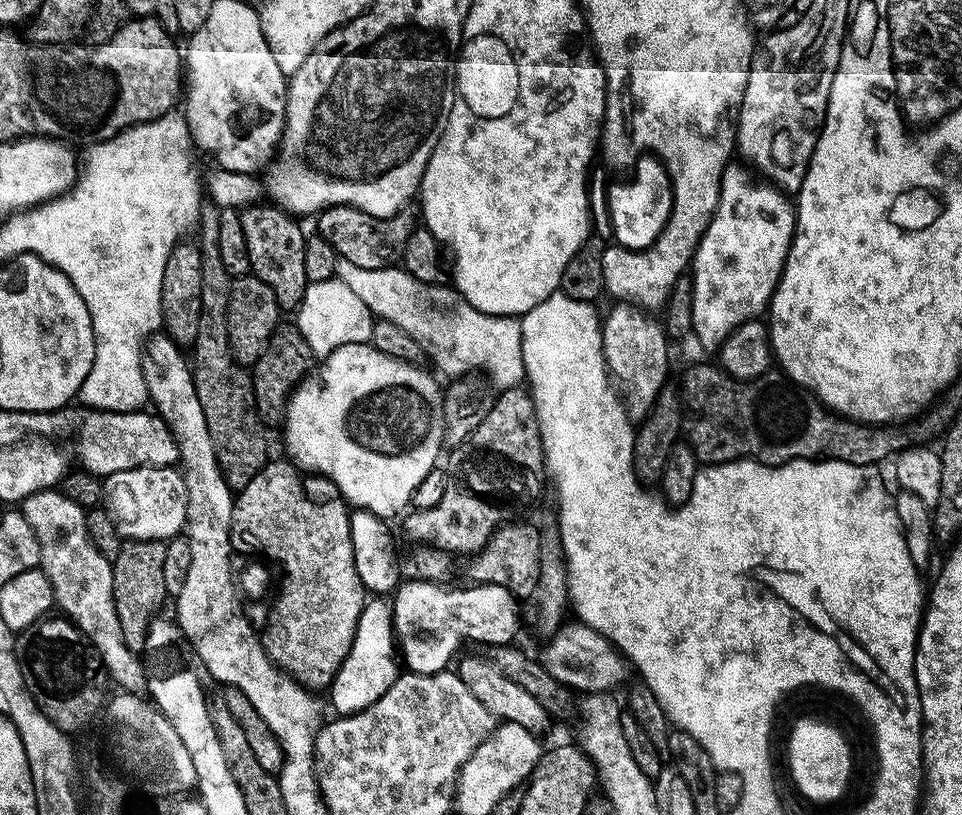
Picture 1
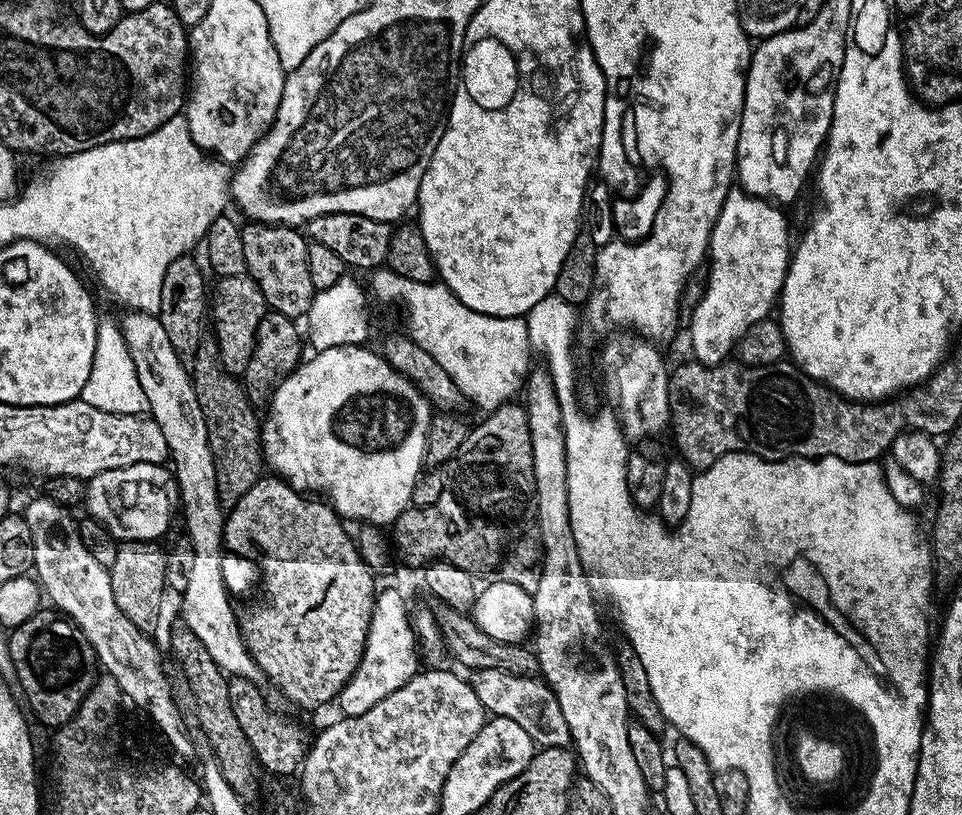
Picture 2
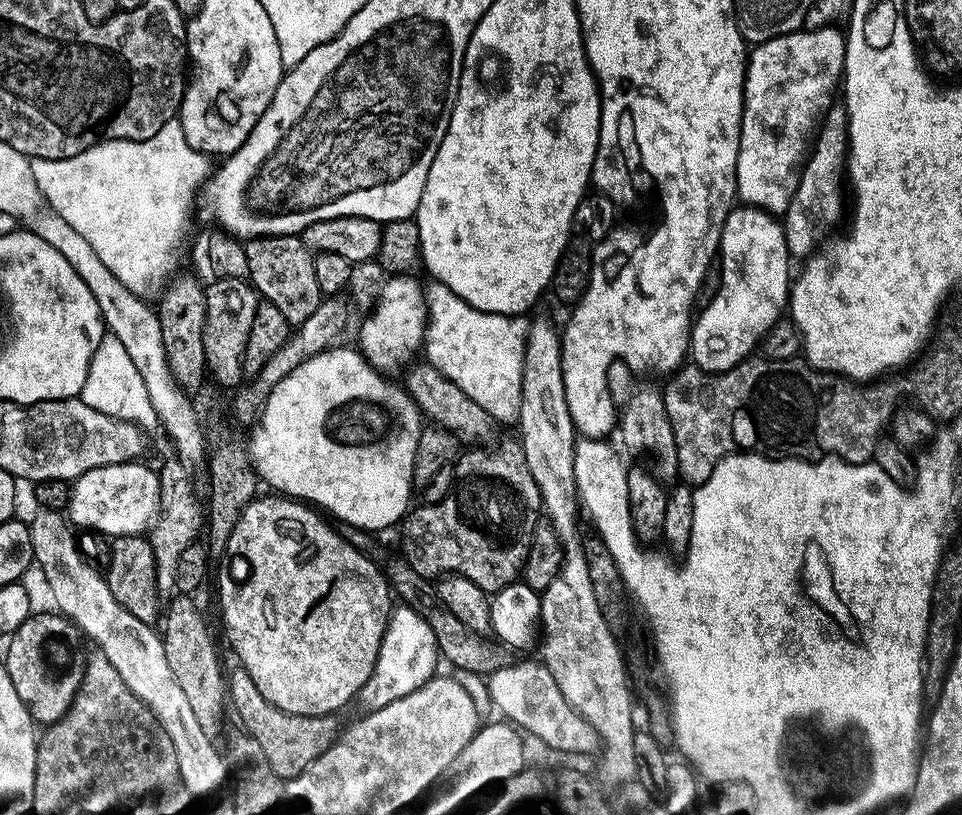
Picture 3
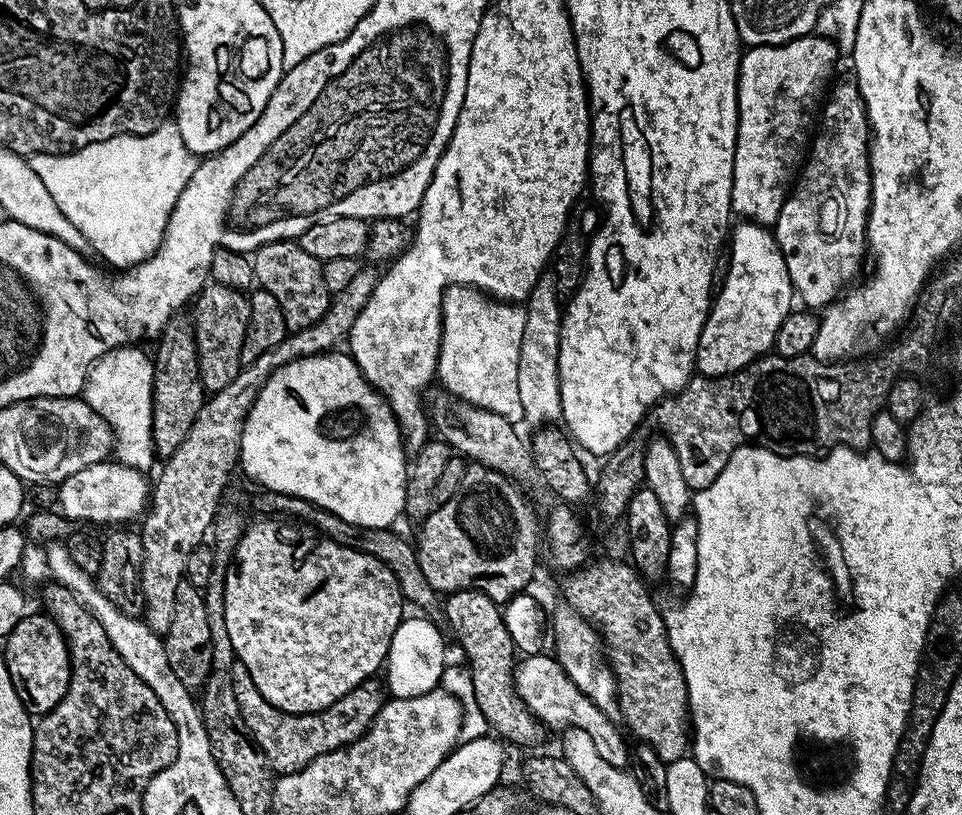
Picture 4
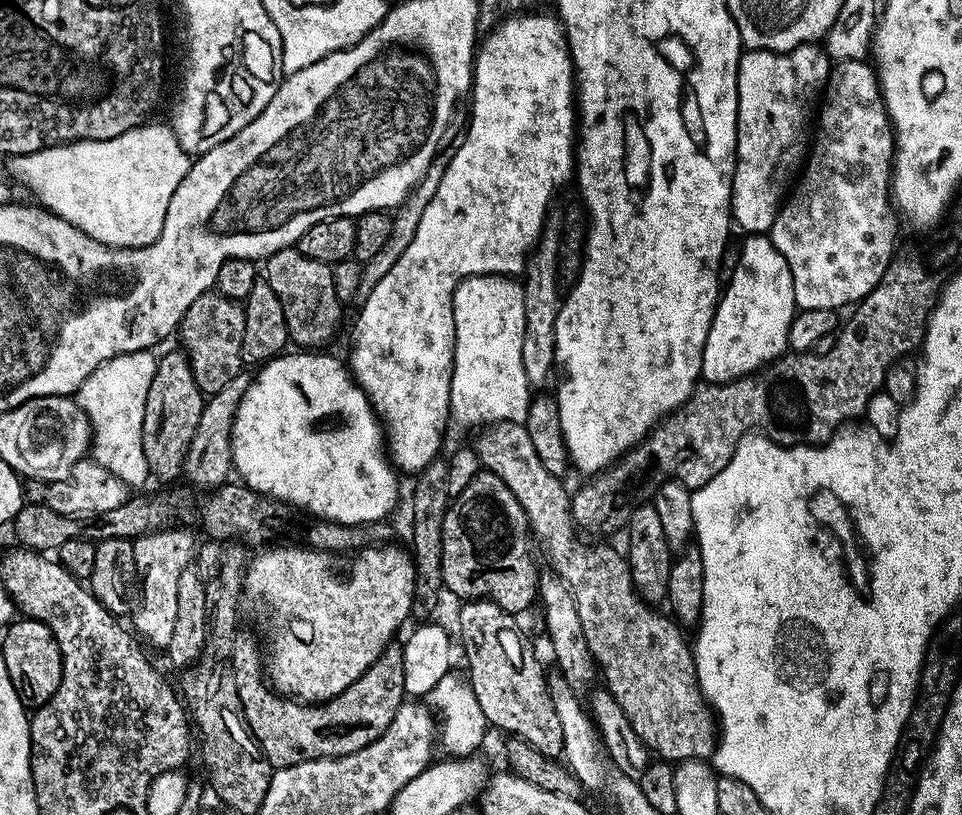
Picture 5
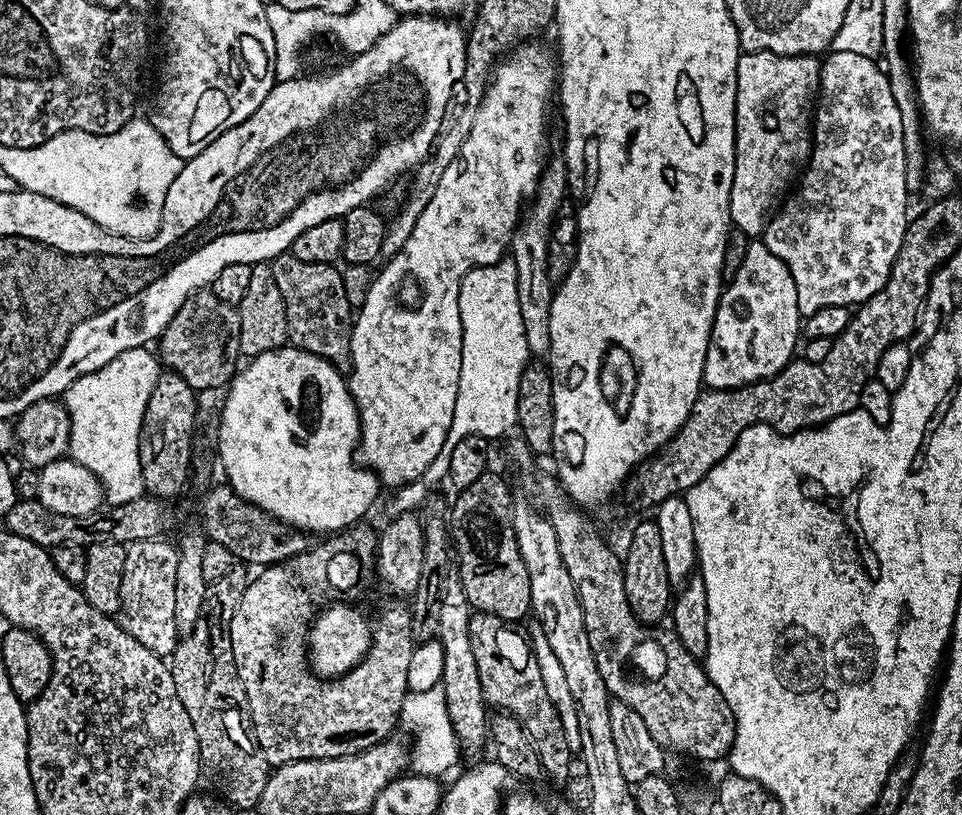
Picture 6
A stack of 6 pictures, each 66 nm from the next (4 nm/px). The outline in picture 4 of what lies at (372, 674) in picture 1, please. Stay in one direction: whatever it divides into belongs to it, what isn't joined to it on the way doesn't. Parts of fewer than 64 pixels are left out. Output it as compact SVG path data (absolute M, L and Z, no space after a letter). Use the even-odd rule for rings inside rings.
M420 614L412 615L401 620L398 630L394 630L388 647L386 692L389 697L397 700L437 691L441 687L446 667L443 634L428 621L431 619Z

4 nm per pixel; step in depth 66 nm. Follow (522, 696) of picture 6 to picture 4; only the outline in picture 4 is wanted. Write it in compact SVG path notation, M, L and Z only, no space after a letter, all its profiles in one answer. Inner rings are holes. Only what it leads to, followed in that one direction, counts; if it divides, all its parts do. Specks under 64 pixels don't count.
M474 590L449 592L445 600L448 601L445 604L443 601L442 612L444 608L444 616L448 619L461 650L464 651L463 659L472 674L474 698L478 702L478 710L482 710L489 726L500 724L499 735L509 745L521 744L522 747L528 748L531 744L538 743L546 733L546 728L523 704L513 684L518 653L515 642L510 638L510 630L506 630L504 625L501 605L486 598L486 594Z

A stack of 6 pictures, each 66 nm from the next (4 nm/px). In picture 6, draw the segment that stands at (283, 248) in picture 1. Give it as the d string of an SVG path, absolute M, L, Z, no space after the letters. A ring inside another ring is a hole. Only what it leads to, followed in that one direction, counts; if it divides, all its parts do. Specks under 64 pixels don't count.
M291 251L276 257L271 266L282 302L286 302L286 326L291 347L328 360L341 370L347 369L352 358L350 342L354 310L350 302L346 302L341 269L331 264L307 264L294 258Z

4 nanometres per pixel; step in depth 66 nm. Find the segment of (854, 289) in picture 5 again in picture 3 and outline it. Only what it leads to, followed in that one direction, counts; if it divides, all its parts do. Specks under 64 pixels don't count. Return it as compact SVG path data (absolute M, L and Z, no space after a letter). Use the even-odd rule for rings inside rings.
M833 106L829 108L827 116L824 117L820 131L814 141L814 147L804 163L804 173L800 176L798 190L790 202L790 206L782 213L784 225L784 237L788 247L789 257L807 258L817 251L825 243L828 231L840 220L840 215L845 215L844 192L846 196L846 161L848 159L848 113L843 107Z

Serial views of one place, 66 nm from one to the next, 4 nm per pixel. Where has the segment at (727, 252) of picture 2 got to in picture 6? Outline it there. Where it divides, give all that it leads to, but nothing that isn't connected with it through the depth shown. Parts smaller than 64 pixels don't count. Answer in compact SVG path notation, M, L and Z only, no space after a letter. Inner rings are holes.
M763 242L749 243L746 258L738 266L738 274L727 281L721 291L720 304L716 308L716 317L712 333L708 339L706 362L704 363L704 384L708 388L741 388L747 384L756 384L759 380L768 380L777 376L794 359L792 351L796 348L796 339L802 336L802 317L798 310L798 290L790 270Z

